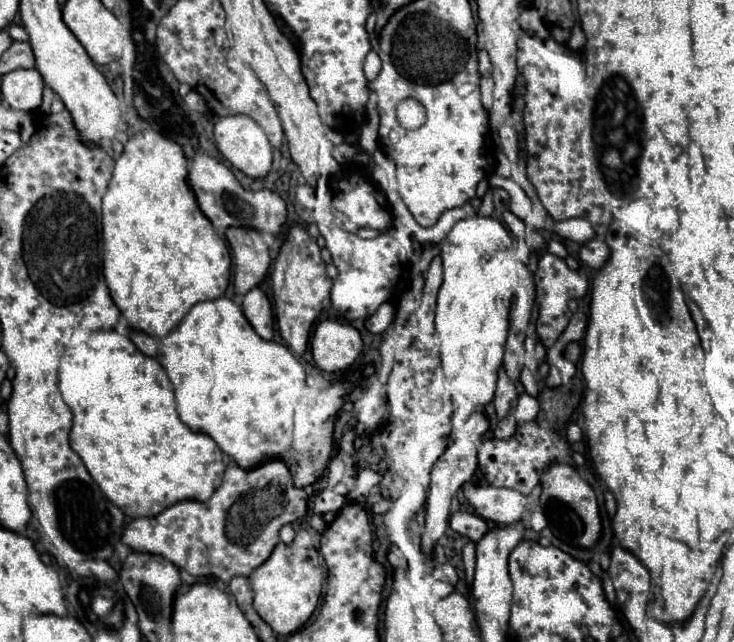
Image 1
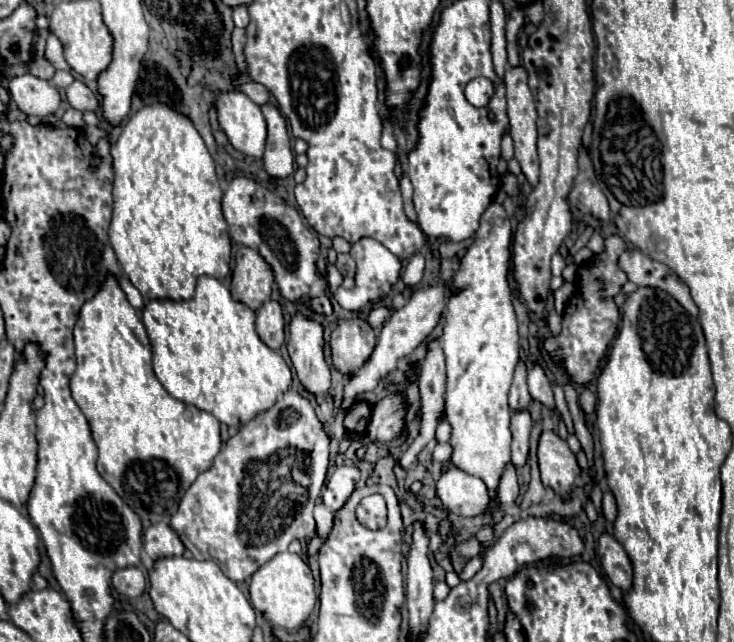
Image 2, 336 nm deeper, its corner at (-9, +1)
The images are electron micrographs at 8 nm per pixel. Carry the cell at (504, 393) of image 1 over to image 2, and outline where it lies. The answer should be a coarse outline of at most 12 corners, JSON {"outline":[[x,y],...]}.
{"outline":[[512,416],[512,464],[526,464],[532,418]]}

